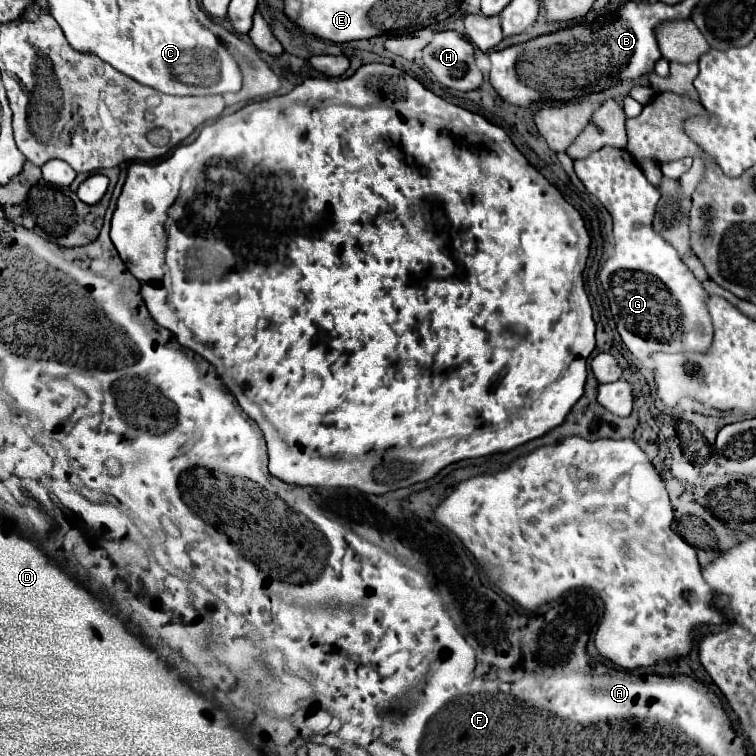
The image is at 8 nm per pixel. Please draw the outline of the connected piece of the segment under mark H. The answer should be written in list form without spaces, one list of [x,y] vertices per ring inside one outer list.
[[[456,31],[436,33],[422,49],[422,61],[450,89],[472,91],[482,83],[482,73],[474,65],[474,45]]]

